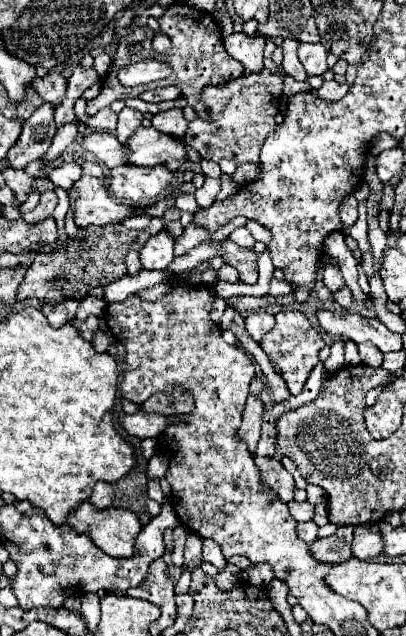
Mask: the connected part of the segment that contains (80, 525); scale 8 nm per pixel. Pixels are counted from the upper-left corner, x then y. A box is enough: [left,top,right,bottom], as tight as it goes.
[68,502,140,558]

